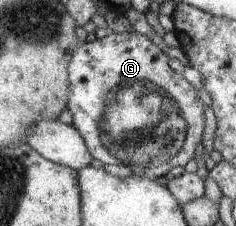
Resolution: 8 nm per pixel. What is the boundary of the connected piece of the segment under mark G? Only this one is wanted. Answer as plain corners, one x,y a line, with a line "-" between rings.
109,30
101,40
95,39
92,42
83,42
82,46
72,55
69,62
69,97
67,109
73,116
73,124
82,135
88,152
92,158
104,162
104,166
122,164
131,168
132,175
144,177
156,181
159,176
165,176
174,166
185,166
194,158
196,146
202,144
202,133
204,132
204,104
200,100
198,91
188,82
183,74
174,71
168,65
169,57
158,46
152,43
150,38
142,33
114,33

